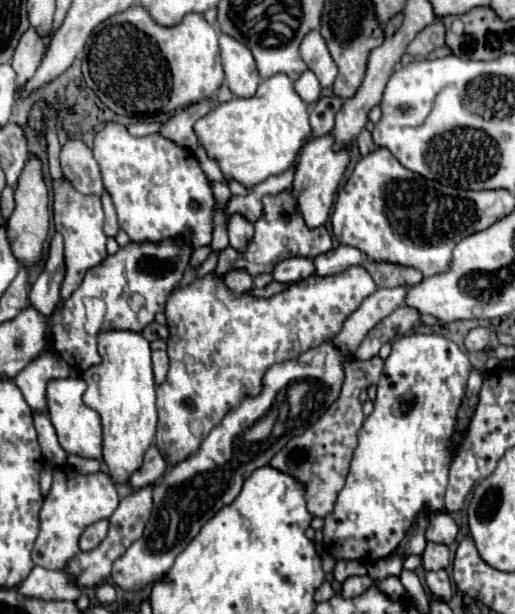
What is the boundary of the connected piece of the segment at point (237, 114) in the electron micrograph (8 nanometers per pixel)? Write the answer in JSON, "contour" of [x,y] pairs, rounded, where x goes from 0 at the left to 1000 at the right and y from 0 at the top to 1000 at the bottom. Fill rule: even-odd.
{"contour":[[[536,121],[505,134],[489,160],[450,160],[431,166],[377,202],[377,215],[443,293],[458,293],[482,306],[513,296],[520,287],[548,283],[571,267],[575,248],[602,225],[602,199],[594,166],[575,153],[571,134]]]}

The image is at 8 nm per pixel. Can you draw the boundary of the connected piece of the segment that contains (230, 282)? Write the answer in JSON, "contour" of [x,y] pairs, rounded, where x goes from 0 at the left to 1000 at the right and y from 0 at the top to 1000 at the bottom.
{"contour":[[[454,436],[454,440],[439,443],[435,456],[439,456],[439,466],[458,479],[474,479],[474,476],[489,472],[489,466],[493,466],[489,463],[489,450],[470,436]]]}

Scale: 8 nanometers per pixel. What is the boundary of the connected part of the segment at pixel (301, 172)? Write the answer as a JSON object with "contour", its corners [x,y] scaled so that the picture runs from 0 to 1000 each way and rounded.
{"contour":[[[645,218],[606,225],[586,241],[586,254],[583,254],[567,303],[571,303],[571,319],[579,322],[579,345],[590,352],[590,358],[602,371],[633,365],[641,339],[649,332],[656,300],[660,300],[660,293],[664,293],[664,287],[680,267],[680,244],[683,244],[683,235],[672,235],[668,241],[649,244]]]}

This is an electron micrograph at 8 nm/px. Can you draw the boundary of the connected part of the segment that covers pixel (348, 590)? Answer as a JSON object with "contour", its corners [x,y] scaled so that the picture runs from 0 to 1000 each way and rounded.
{"contour":[[[683,938],[683,941],[676,941],[676,945],[664,948],[660,971],[668,971],[668,974],[691,974],[703,964],[711,964],[718,954],[722,954],[722,945],[715,938]]]}

